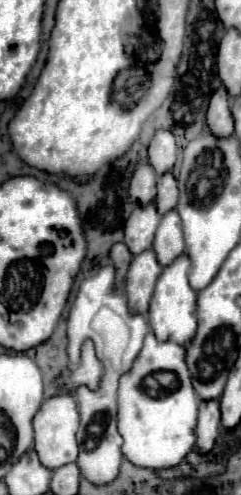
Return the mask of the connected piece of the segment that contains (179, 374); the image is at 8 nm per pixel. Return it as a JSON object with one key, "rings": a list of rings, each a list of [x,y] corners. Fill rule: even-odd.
{"rings":[[[149,331],[143,349],[131,369],[121,375],[117,389],[117,429],[123,437],[121,453],[127,461],[147,469],[175,467],[195,445],[193,427],[197,421],[199,397],[193,393],[189,369],[185,369],[185,349],[177,343],[159,343]],[[165,375],[173,381],[161,381]],[[145,389],[173,389],[165,397],[147,395]]]}

